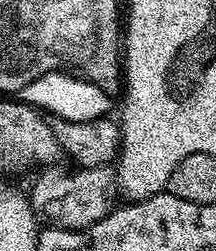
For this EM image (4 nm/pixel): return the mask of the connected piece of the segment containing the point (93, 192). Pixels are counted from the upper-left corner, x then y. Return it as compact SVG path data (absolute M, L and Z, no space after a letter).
M46 166L28 191L35 216L43 225L64 230L80 230L100 222L112 210L116 197L116 176L109 167L78 168L69 172L59 166Z

